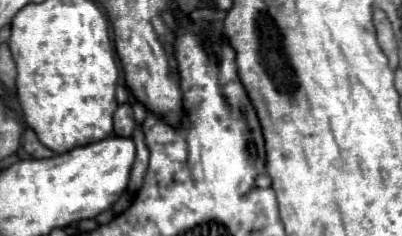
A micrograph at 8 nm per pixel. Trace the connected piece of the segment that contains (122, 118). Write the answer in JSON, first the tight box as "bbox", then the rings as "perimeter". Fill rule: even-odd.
{"bbox":[114,103,134,135],"perimeter":[[[128,103],[118,105],[116,113],[114,113],[114,133],[116,135],[132,135],[134,129],[134,113],[132,107]]]}

